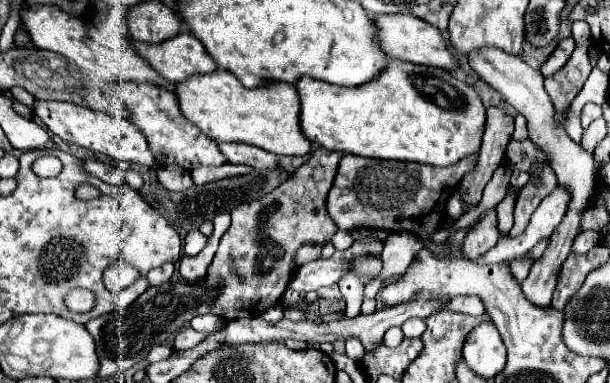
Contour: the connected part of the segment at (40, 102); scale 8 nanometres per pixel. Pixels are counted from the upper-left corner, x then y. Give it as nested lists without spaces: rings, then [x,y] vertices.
[[[34,99],[34,113],[42,119],[42,123],[48,127],[48,131],[52,131],[54,135],[58,135],[60,139],[64,139],[68,143],[86,147],[94,153],[110,155],[110,157],[120,159],[120,161],[132,161],[132,163],[140,163],[146,167],[154,165],[154,155],[148,149],[146,137],[128,119],[122,119],[122,117],[110,119],[106,113],[92,111],[92,109],[76,105],[76,103],[44,101],[44,99]]]

